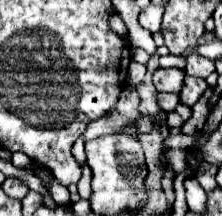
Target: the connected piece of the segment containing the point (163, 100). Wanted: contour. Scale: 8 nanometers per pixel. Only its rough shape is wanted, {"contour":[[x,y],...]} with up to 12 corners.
{"contour":[[156,92],[156,102],[164,112],[172,112],[180,100],[172,92]]}

